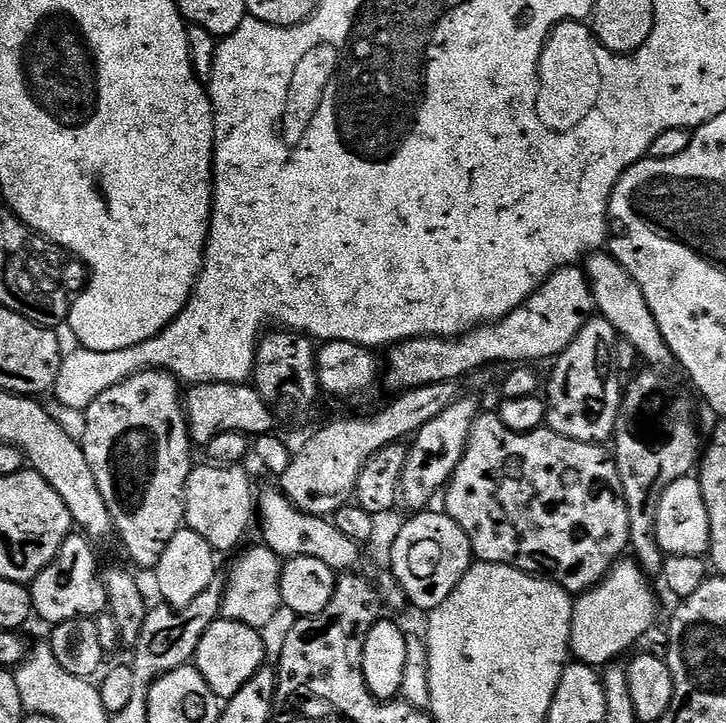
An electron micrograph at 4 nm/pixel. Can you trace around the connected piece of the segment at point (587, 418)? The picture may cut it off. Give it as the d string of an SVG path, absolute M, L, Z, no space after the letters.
M593 318L586 326L582 326L578 338L574 338L574 342L570 342L566 351L555 357L554 363L551 365L551 367L553 366L552 377L549 380L547 377L546 380L547 427L554 429L566 438L587 444L604 446L615 437L616 419L620 413L622 399L622 380L620 384L619 378L621 379L621 377L614 371L614 353L617 343L618 337L614 326L610 326L610 322L605 320Z

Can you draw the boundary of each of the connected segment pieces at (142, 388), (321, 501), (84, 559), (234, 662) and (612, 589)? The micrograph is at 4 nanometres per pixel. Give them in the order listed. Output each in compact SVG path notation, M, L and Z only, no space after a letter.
M159 370L139 372L122 382L118 382L118 386L106 390L106 394L94 398L94 402L86 409L82 416L82 419L85 420L82 447L86 454L86 462L90 462L90 470L94 470L94 482L98 482L98 490L102 490L102 498L106 498L106 510L110 510L110 514L112 515L112 527L115 535L117 537L120 535L120 540L124 543L124 548L128 551L129 558L134 563L148 568L148 570L155 569L157 562L162 558L162 550L166 550L170 538L174 538L174 534L180 531L184 524L186 486L194 467L194 461L192 461L194 445L192 443L192 436L188 433L188 418L184 415L182 388L180 392L179 387L181 388L181 385L171 372L162 372Z
M451 380L410 388L401 391L397 395L400 397L377 416L366 416L362 420L336 420L318 429L300 449L295 449L286 474L278 478L280 491L291 504L306 514L335 517L339 508L355 497L356 483L370 458L386 446L407 441L415 432L422 430L426 422L438 418L442 410L454 406L454 402L465 395L464 386L459 380Z
M83 534L67 536L56 557L31 581L32 606L37 617L55 626L83 616L96 618L109 607L102 567L96 561L93 541Z
M215 620L202 634L202 642L198 642L198 650L194 657L194 666L202 674L206 686L214 690L221 701L227 702L242 690L242 686L250 682L260 668L265 667L263 638L255 628L233 620Z
M624 558L608 571L601 584L579 593L572 605L570 652L579 663L597 670L611 665L623 652L631 653L656 620L653 581L644 575L635 559Z

